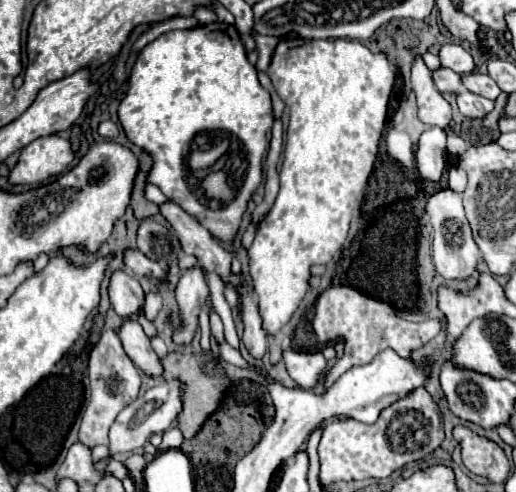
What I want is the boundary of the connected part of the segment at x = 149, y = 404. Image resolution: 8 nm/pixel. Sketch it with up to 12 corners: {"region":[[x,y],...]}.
{"region":[[160,382],[110,428],[110,452],[142,448],[178,422],[184,388]]}

